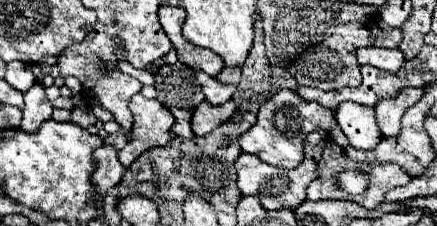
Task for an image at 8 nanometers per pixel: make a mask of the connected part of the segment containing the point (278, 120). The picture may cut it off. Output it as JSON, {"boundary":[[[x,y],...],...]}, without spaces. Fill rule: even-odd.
{"boundary":[[[280,89],[276,91],[258,111],[256,125],[240,135],[240,147],[246,153],[254,153],[264,163],[292,169],[304,159],[304,139],[312,131],[324,131],[330,133],[336,125],[334,113],[326,111],[326,107],[318,103],[306,103],[298,99],[298,93],[292,89]]]}

